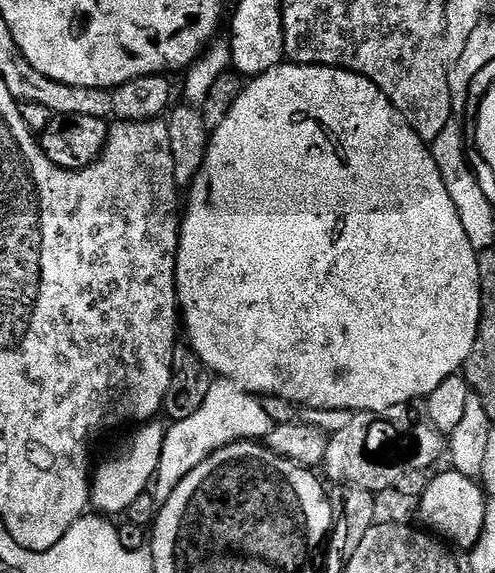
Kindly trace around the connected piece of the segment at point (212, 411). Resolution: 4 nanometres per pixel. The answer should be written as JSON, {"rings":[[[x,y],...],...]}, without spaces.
{"rings":[[[223,379],[213,380],[206,393],[206,400],[198,411],[188,419],[173,422],[165,430],[162,456],[152,487],[156,503],[161,505],[170,499],[178,483],[212,453],[234,442],[266,439],[273,427],[273,420],[263,410],[259,398]]]}

